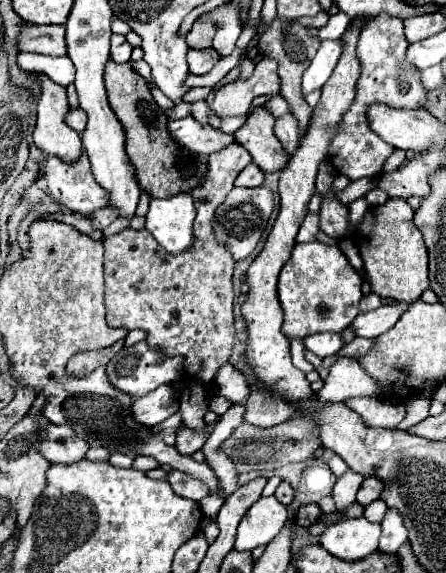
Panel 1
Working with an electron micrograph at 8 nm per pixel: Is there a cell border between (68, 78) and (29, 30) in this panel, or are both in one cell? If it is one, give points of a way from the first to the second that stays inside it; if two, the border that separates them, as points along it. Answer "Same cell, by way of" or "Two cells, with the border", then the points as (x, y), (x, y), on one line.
Two cells, with the border (19, 52), (38, 53), (53, 57), (67, 56)

